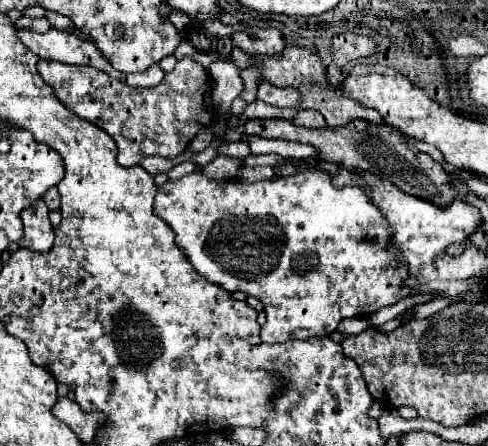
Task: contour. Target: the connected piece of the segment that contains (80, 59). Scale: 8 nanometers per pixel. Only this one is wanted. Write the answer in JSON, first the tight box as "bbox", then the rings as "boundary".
{"bbox":[18,29,104,67],"boundary":[[[20,29],[18,37],[40,59],[52,59],[68,65],[104,67],[104,57],[100,57],[100,53],[94,51],[94,45],[88,41],[82,41],[72,33],[50,29],[48,33],[40,35],[34,31]]]}

